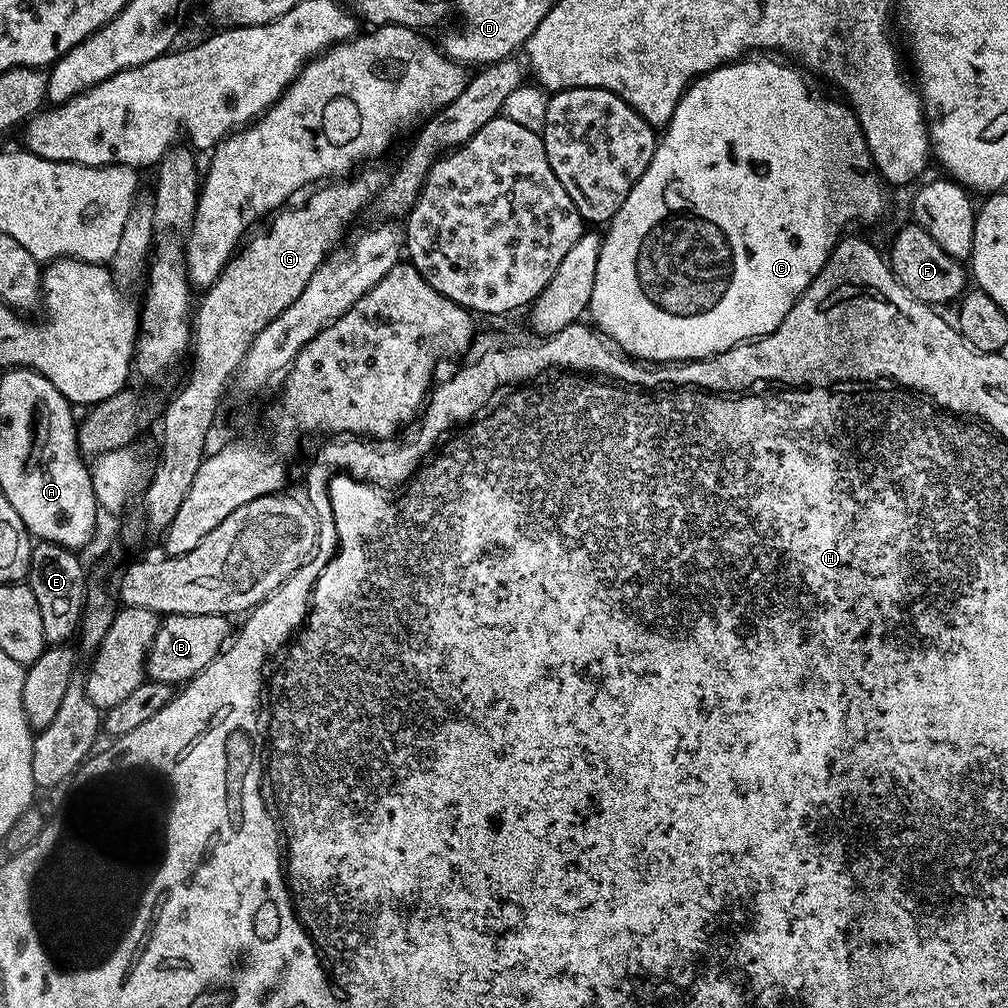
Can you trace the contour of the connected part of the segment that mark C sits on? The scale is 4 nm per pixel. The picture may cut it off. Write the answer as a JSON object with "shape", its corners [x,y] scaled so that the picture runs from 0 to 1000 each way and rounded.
{"shape":[[[746,54],[690,76],[680,87],[669,113],[658,128],[659,136],[656,139],[654,136],[650,144],[644,167],[633,177],[619,202],[602,223],[603,231],[597,234],[583,310],[587,313],[586,320],[620,353],[648,362],[702,357],[724,347],[729,341],[762,333],[777,319],[794,293],[821,261],[825,247],[834,237],[833,229],[840,224],[841,218],[865,218],[876,212],[879,187],[866,164],[851,117],[840,102],[806,91],[801,77],[793,66],[777,59]]]}

